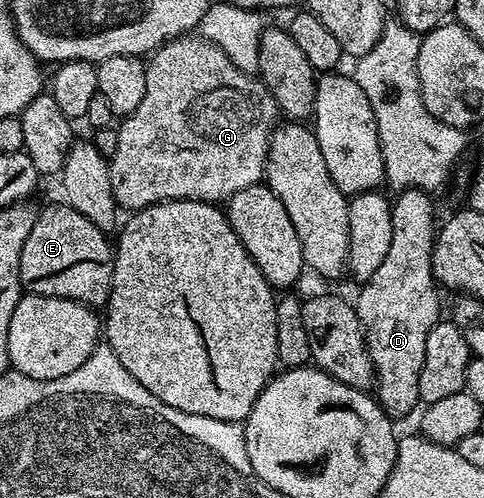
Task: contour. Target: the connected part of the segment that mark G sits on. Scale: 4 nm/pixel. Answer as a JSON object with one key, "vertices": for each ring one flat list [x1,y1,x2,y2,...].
{"vertices":[[191,38,168,40,166,44,150,53,149,59,146,61,145,98,141,98,141,106,137,106,137,110,133,110,118,121,119,133,115,136,115,153,110,153,109,163,115,203,120,209,131,208,127,210,138,210,160,204,166,200,226,202,231,199,233,194,237,194,237,190,245,190,245,186,253,186,264,179,267,171,269,137,273,131,273,125,281,116,277,102,271,97,270,90,264,86,262,80,243,72,237,66,233,66,233,62,229,58,229,54,225,54,225,50,221,50,215,44,202,38,196,38,196,40,187,39]]}

